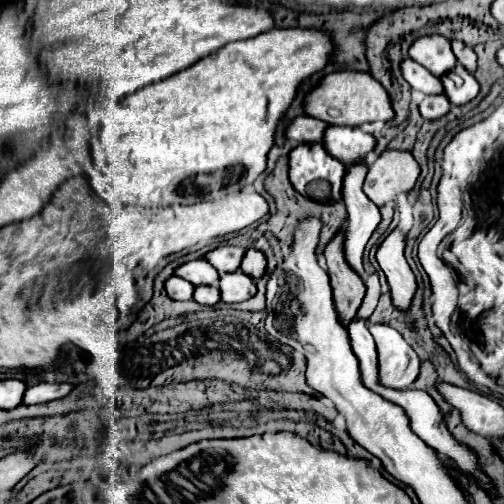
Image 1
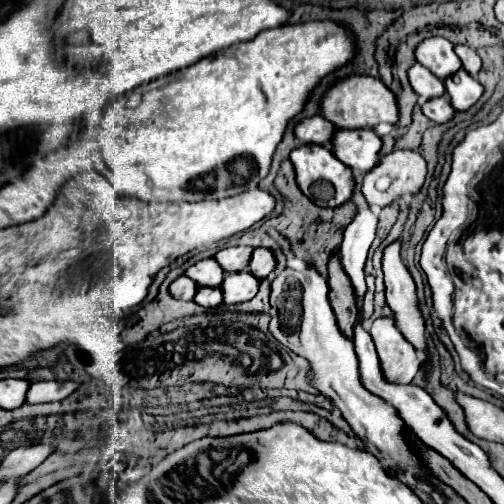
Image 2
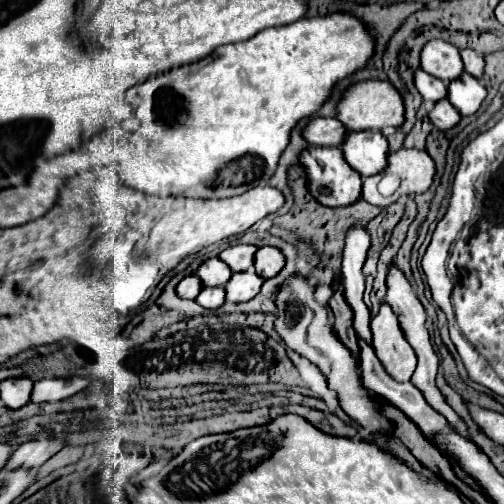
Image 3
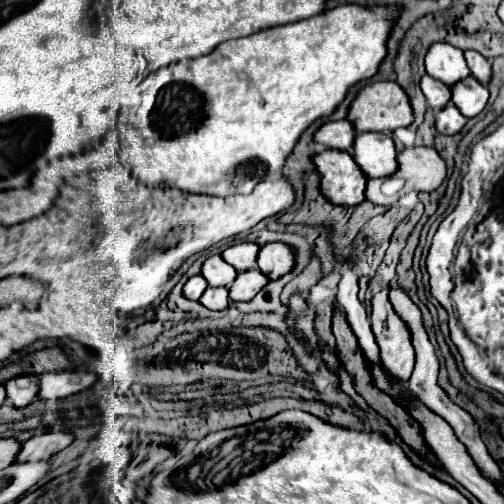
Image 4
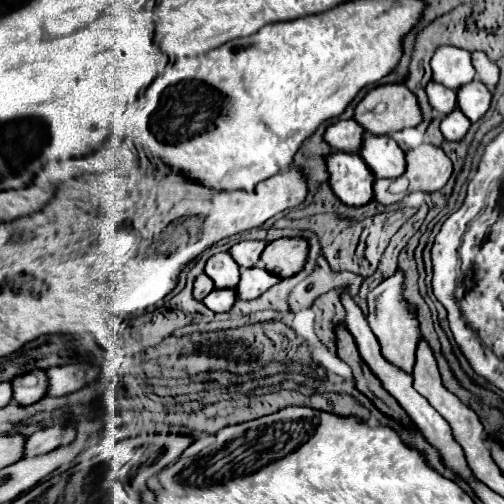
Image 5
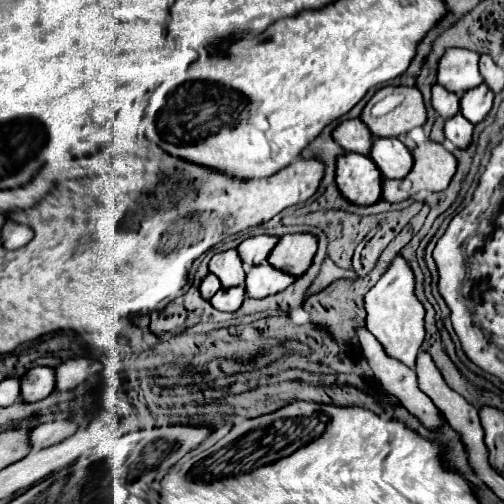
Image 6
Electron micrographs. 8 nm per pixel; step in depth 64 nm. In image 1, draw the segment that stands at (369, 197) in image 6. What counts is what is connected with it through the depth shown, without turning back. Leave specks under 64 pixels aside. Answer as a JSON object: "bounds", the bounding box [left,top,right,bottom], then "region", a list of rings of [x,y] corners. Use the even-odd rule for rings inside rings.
{"bounds":[290,142,344,202],"region":[[[320,142],[300,144],[290,154],[290,182],[292,186],[306,196],[306,186],[314,180],[328,180],[332,186],[330,202],[342,200],[342,182],[344,182],[344,164],[324,152]]]}

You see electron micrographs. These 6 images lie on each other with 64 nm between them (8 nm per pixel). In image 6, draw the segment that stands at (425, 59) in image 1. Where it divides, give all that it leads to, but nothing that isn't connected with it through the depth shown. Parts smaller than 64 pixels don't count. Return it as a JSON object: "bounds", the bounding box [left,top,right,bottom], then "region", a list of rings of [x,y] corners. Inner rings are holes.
{"bounds":[438,50,484,96],"region":[[[446,50],[438,66],[438,82],[458,96],[468,92],[468,88],[476,88],[476,84],[484,82],[484,78],[478,72],[478,58],[480,54],[472,50]]]}

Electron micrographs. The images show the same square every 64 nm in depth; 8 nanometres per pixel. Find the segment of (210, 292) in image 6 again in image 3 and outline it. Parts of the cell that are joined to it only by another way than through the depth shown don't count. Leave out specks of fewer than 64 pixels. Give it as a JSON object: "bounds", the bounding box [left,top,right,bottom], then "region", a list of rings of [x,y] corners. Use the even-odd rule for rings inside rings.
{"bounds":[176,276,202,300],"region":[[[186,276],[180,284],[178,284],[178,288],[176,288],[176,292],[178,292],[178,296],[180,298],[186,298],[186,300],[196,300],[196,296],[200,294],[200,290],[202,290],[202,284],[200,284],[200,278],[198,276]]]}

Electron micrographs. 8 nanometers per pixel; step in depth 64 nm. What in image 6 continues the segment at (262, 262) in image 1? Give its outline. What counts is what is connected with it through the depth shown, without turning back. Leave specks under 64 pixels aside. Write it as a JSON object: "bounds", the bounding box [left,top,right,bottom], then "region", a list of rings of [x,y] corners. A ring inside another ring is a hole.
{"bounds":[268,234,318,276],"region":[[[288,234],[282,236],[272,254],[268,256],[268,262],[274,268],[280,268],[288,274],[302,276],[308,266],[312,264],[312,258],[318,250],[318,238],[314,234]]]}

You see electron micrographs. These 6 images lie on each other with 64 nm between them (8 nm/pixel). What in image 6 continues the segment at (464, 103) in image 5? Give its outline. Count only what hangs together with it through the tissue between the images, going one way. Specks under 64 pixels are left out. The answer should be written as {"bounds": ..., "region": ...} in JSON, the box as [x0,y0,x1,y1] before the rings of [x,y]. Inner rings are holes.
{"bounds":[460,84,494,124],"region":[[[480,84],[464,94],[464,98],[460,100],[460,112],[472,124],[478,124],[488,116],[492,108],[492,100],[494,100],[494,92],[486,84]]]}

